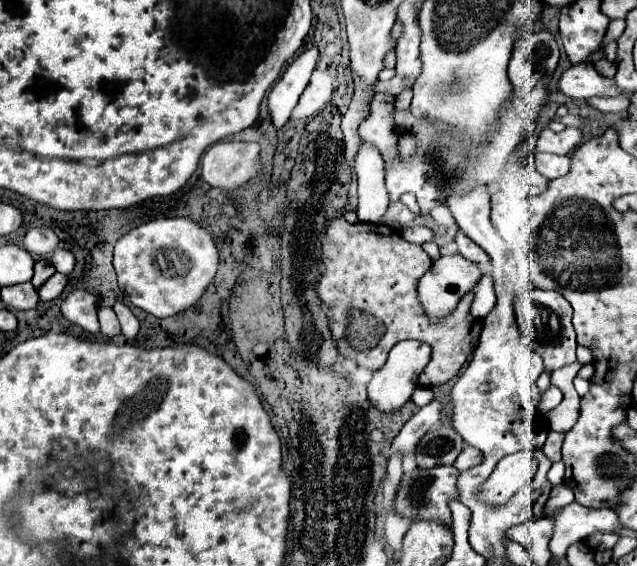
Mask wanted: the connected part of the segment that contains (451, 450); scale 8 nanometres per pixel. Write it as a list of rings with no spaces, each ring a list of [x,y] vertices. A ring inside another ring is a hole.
[[[452,426],[432,428],[416,448],[416,462],[420,468],[432,468],[440,464],[454,464],[456,456],[462,452],[464,440]]]

